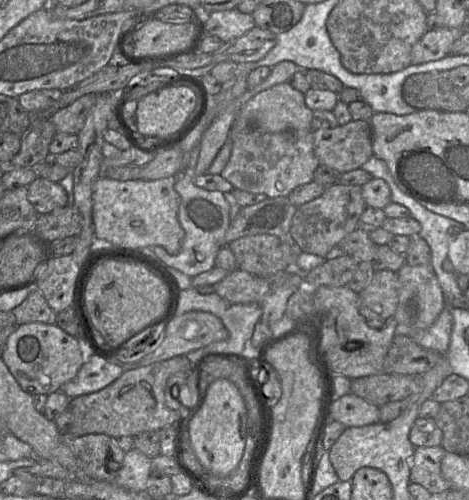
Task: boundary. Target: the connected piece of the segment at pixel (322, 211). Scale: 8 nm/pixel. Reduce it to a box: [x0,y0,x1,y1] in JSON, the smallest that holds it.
[288,184,367,257]

